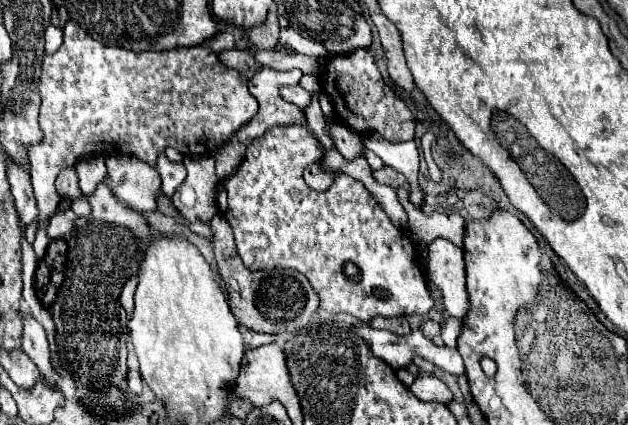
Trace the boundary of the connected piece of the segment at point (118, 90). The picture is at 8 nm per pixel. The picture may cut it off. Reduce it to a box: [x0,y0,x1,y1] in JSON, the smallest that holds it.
[29,21,257,219]

